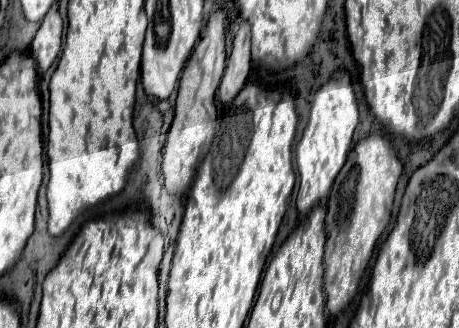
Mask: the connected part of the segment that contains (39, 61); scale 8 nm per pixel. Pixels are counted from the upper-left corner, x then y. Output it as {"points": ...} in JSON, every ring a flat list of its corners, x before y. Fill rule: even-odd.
{"points":[[54,4,50,12,44,16,40,30,36,32,36,38,32,40,32,46,30,46,32,48,30,54,38,66,38,74,44,74,60,54,62,30,64,30,64,24,58,14,58,4]]}

